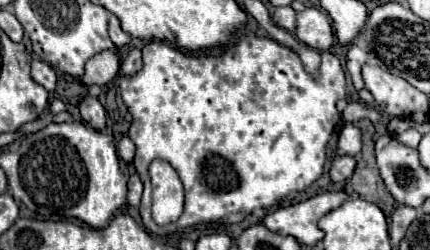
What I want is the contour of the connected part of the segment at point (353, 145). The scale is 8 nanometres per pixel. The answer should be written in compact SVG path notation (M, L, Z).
M353 123L345 125L339 133L339 155L359 155L361 151L361 129L355 127Z

